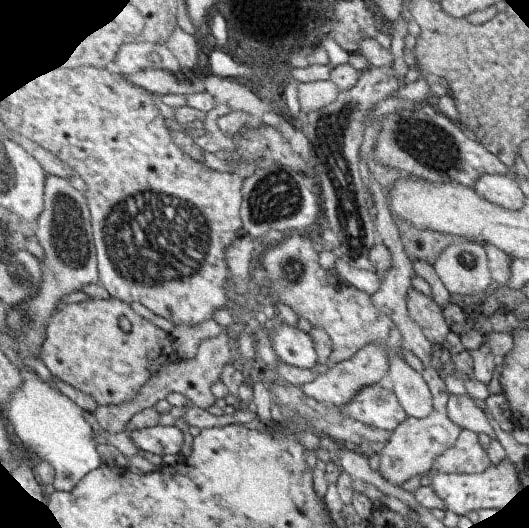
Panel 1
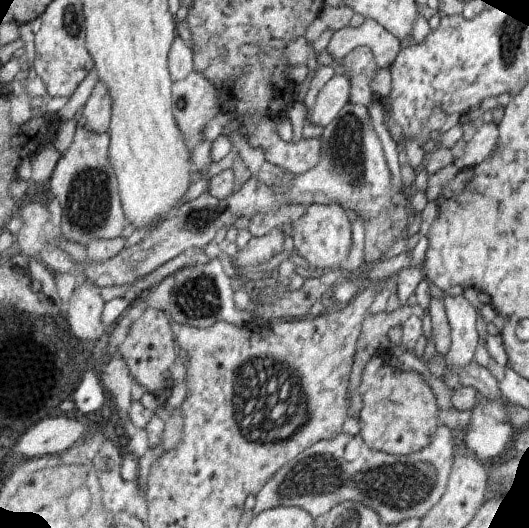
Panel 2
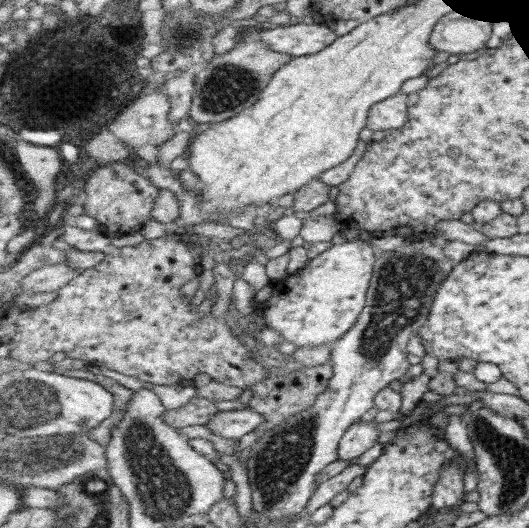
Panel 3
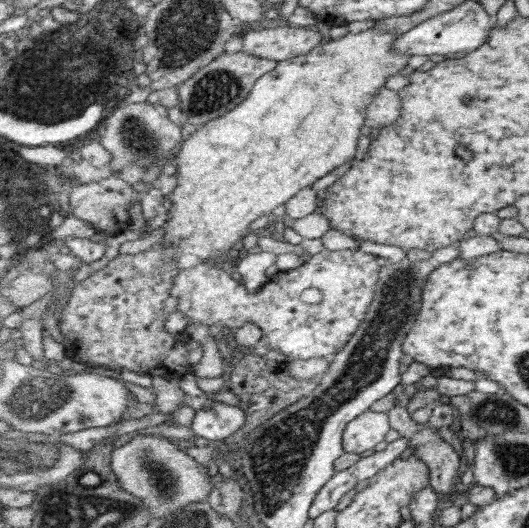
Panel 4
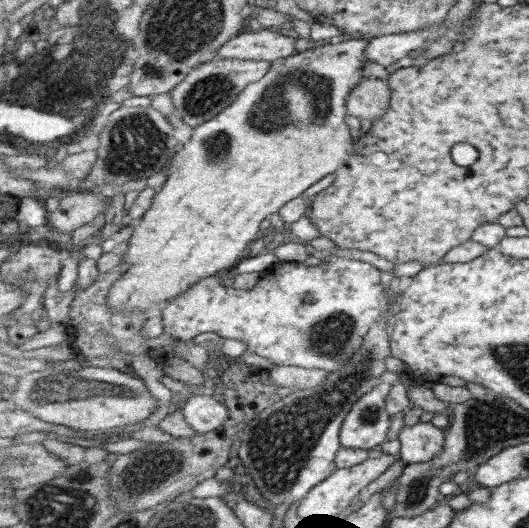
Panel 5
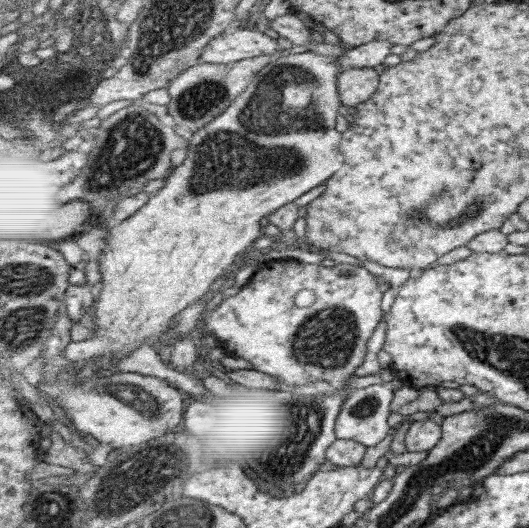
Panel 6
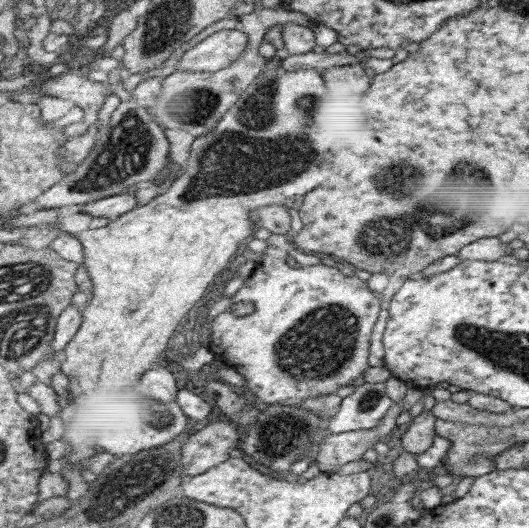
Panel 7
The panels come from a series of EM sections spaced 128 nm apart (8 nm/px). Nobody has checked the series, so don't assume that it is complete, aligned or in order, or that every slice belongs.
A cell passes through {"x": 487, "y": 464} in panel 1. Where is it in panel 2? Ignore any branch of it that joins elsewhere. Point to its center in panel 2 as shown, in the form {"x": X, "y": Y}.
{"x": 385, "y": 44}

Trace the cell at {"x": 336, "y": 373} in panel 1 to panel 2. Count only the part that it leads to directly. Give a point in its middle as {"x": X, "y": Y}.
{"x": 299, "y": 157}

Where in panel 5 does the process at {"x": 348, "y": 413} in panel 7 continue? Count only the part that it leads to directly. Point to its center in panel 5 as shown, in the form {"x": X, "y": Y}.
{"x": 367, "y": 425}

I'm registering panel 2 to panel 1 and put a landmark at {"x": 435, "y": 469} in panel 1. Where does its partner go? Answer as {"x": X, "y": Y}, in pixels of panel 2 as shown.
{"x": 393, "y": 53}

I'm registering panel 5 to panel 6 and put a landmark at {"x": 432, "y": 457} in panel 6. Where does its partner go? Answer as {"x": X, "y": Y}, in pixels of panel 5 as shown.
{"x": 432, "y": 457}

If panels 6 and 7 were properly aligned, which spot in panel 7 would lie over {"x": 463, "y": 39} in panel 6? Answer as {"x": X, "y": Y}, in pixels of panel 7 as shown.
{"x": 463, "y": 39}

